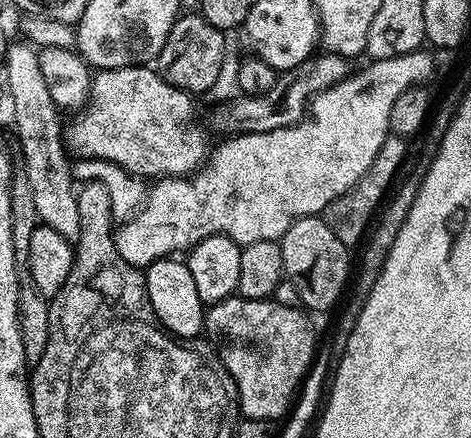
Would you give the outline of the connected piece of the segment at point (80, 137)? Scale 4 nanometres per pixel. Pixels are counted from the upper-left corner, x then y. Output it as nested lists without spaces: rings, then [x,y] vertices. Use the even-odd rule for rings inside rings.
[[[150,66],[95,71],[90,81],[90,97],[65,125],[67,149],[75,157],[84,160],[102,159],[115,163],[132,176],[145,178],[150,182],[168,176],[187,177],[190,173],[197,172],[208,159],[207,129],[204,124],[202,129],[202,124],[198,121],[198,108],[194,105],[194,100],[191,93],[164,82],[164,78]]]

